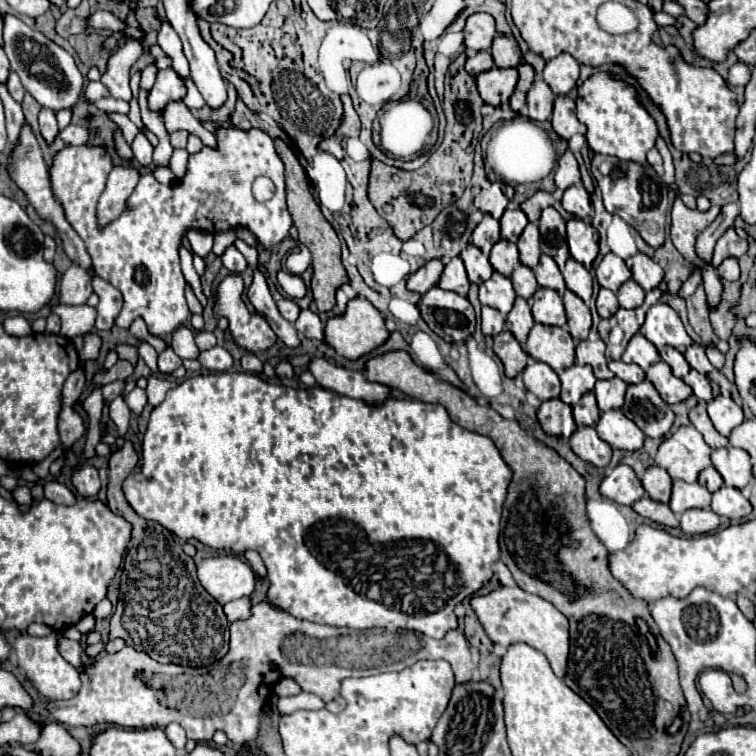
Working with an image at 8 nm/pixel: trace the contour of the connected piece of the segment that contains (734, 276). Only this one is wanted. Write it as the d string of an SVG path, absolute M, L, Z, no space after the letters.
M730 256L723 260L718 267L718 275L726 280L735 281L738 280L738 270L734 270L734 257Z

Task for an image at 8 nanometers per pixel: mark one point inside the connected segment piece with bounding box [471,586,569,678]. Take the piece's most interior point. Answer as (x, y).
(508, 614)

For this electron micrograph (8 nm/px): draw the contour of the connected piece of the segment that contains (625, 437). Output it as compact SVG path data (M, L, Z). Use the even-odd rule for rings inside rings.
M621 410L603 412L597 422L597 434L611 448L631 450L631 452L639 450L645 440L645 434Z

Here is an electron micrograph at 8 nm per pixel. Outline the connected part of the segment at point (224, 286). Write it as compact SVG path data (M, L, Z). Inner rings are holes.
M227 276L217 290L215 316L229 318L229 330L233 340L247 350L265 350L275 344L277 336L269 324L259 316L251 314L241 298L243 280L241 276Z

